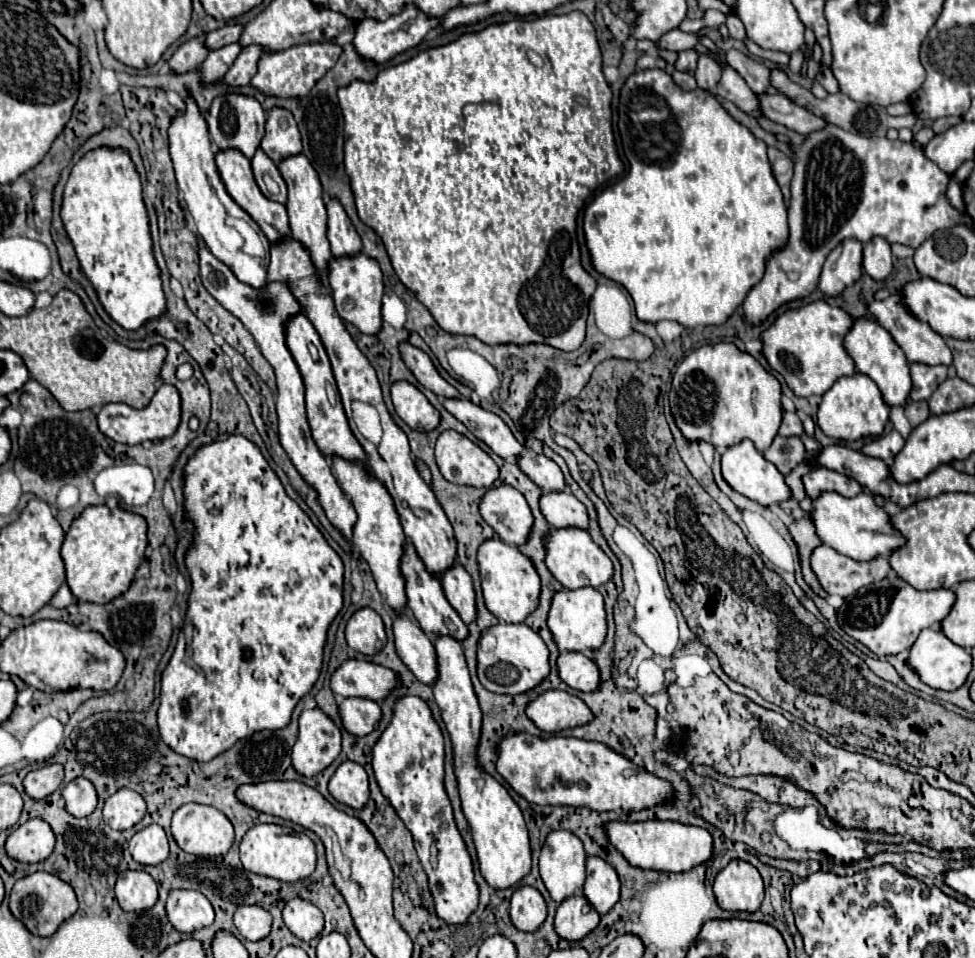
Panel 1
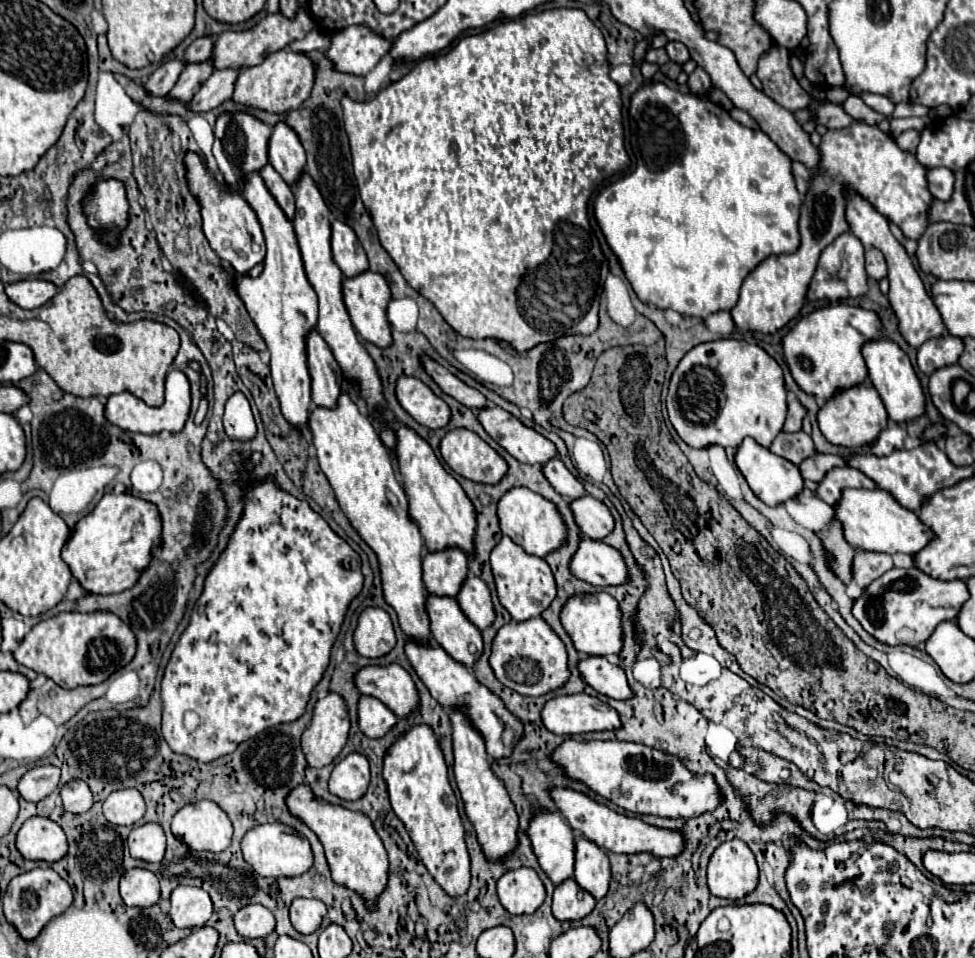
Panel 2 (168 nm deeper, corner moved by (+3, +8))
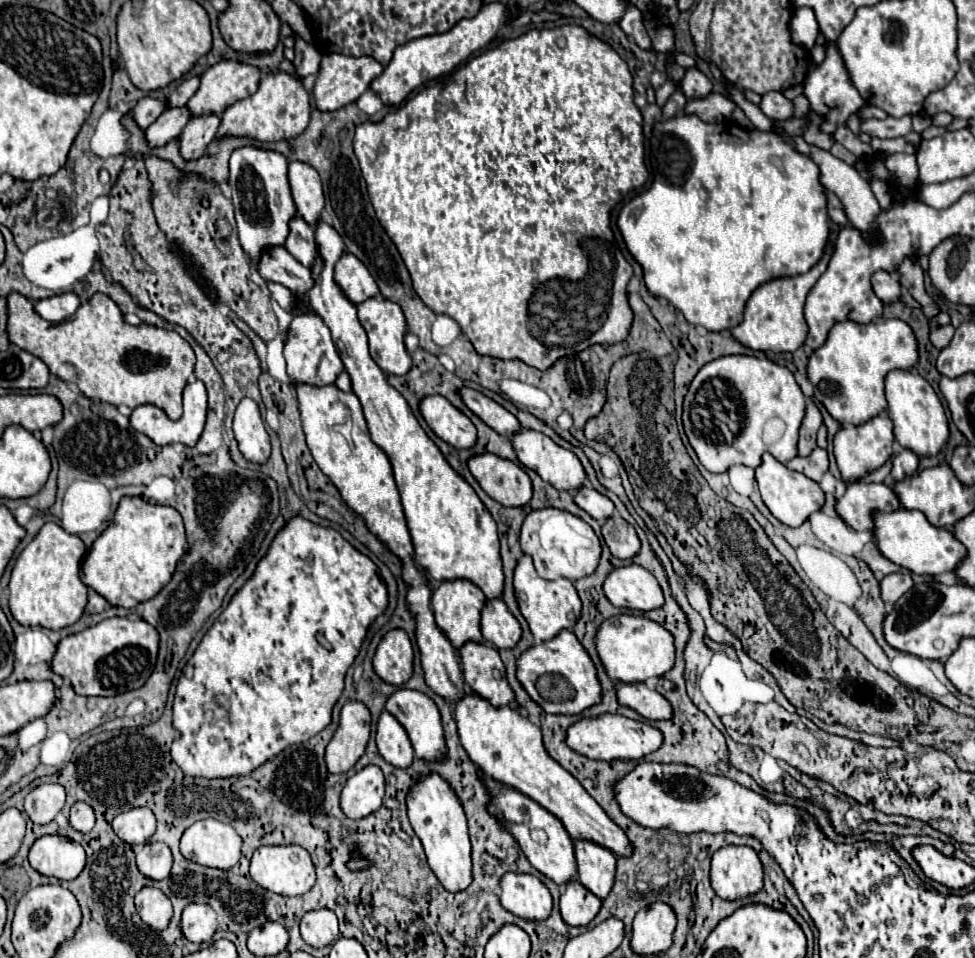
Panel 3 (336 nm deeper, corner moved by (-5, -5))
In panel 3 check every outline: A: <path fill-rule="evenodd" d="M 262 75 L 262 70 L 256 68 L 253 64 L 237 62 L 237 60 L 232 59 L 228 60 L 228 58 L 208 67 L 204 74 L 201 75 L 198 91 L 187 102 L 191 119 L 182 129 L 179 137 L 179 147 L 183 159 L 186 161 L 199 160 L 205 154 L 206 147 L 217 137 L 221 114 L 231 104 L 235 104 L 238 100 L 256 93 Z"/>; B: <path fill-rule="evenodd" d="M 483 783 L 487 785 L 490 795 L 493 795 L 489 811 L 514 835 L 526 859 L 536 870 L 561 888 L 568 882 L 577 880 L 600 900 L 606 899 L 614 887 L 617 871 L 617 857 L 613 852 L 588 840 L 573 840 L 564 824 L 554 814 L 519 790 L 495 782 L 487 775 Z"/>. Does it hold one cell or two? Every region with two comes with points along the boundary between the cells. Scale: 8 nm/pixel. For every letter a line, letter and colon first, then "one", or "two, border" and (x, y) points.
A: two, border (220, 115), (209, 112), (191, 117)
B: two, border (573, 840), (577, 868), (576, 879)

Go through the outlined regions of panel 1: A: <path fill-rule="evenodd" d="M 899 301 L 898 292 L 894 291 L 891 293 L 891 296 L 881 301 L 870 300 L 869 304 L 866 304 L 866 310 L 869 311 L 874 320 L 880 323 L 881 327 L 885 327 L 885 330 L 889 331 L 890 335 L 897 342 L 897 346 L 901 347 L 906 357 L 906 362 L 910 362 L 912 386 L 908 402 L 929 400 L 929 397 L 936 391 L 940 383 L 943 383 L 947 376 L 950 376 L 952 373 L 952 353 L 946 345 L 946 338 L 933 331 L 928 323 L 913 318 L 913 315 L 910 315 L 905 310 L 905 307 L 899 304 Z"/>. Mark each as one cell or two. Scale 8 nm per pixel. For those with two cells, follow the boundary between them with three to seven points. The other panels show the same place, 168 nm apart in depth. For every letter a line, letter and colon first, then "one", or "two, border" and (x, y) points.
A: two, border (910, 363), (922, 362), (925, 365), (947, 365), (950, 367)

